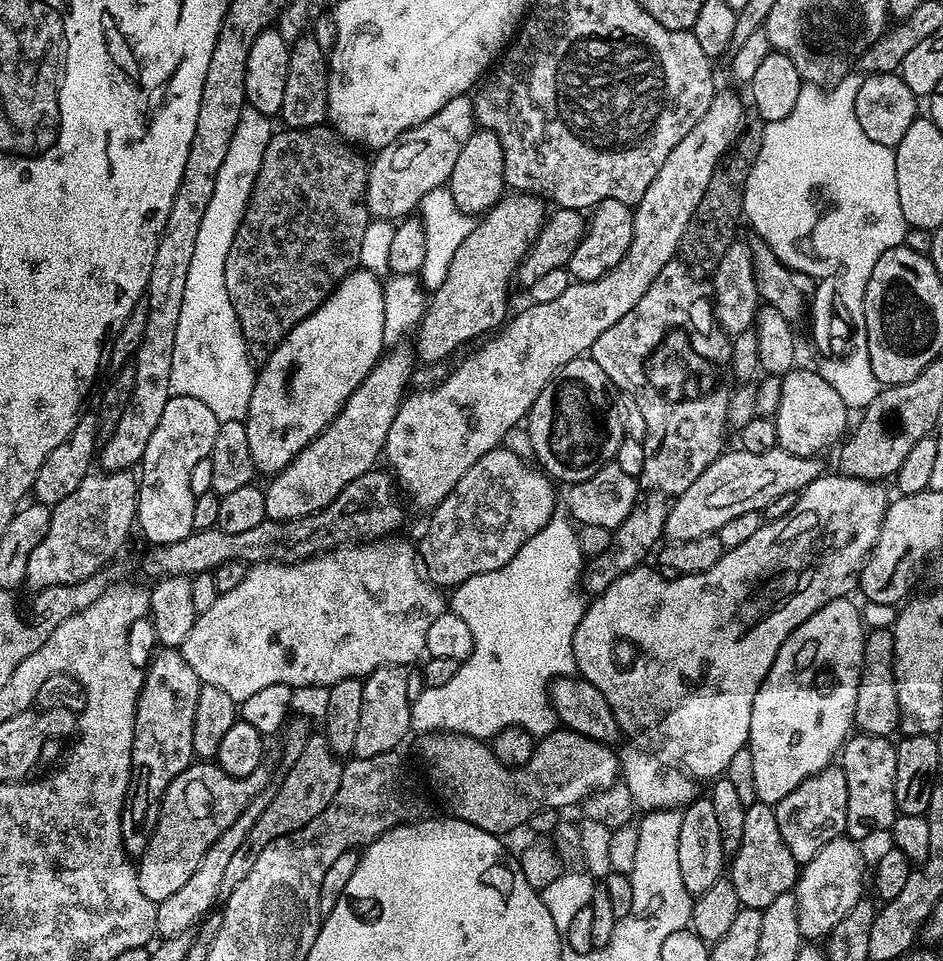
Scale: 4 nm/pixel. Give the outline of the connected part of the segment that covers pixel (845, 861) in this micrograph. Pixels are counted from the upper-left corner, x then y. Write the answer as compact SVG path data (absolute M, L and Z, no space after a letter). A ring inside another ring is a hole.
M847 835L836 836L830 842L826 842L826 846L822 846L822 850L818 850L818 854L814 854L814 858L810 858L808 864L799 869L794 893L797 898L798 926L802 937L827 937L828 933L834 930L834 926L838 926L838 922L842 922L842 918L846 918L846 914L850 914L850 910L854 910L856 903L865 895L866 872L864 876L864 856L860 853L860 848L861 845Z

